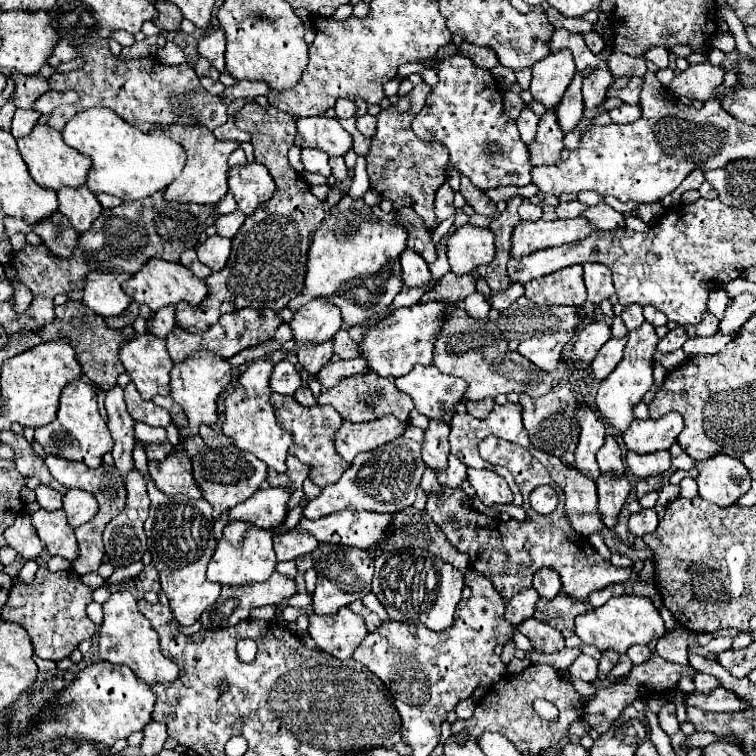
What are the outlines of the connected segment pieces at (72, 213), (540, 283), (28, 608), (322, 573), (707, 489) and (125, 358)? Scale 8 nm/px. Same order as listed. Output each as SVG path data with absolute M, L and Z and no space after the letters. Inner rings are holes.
M86 186L60 188L58 202L60 202L60 212L70 220L74 230L80 234L86 232L102 212L96 194L90 192Z
M568 266L560 272L530 280L524 284L526 298L538 306L552 304L572 304L572 300L586 300L586 286L582 280L582 266Z
M40 566L32 584L14 582L8 602L2 608L2 620L20 624L28 632L34 652L44 660L56 662L68 658L82 640L94 636L96 624L86 616L88 602L92 602L92 588L84 586L72 568L50 572L46 566Z
M318 544L318 548L310 552L310 556L314 560L314 570L318 572L318 582L312 598L316 614L336 614L340 608L372 592L370 584L374 574L374 556L370 556L368 550L342 548L342 544Z
M716 454L696 462L696 470L698 494L716 506L732 506L750 490L752 478L746 466L728 454Z
M136 334L134 340L122 346L120 358L124 362L126 374L136 384L140 396L144 400L152 400L154 396L168 396L168 380L170 368L174 362L166 352L166 342L152 334Z

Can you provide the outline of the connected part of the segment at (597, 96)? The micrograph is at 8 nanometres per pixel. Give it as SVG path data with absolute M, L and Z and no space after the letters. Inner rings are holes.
M598 68L592 74L588 74L584 78L584 86L582 86L584 106L586 108L594 108L594 106L602 104L610 84L612 84L612 72L606 70L606 68Z

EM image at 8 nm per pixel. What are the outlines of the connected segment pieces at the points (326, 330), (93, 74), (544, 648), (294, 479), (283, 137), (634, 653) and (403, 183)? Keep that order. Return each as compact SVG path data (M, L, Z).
M318 298L296 310L288 326L292 328L296 342L322 344L332 340L334 334L342 328L342 318L336 306L332 306L328 300Z
M98 40L96 44L86 44L78 48L78 54L84 56L84 66L74 72L54 74L50 78L50 86L54 90L76 90L78 104L82 108L110 108L126 122L142 132L150 130L164 130L170 124L190 126L190 124L204 124L206 128L214 130L222 126L226 116L226 104L222 98L208 94L196 76L196 72L188 64L180 66L166 66L156 58L140 58L140 60L118 60L110 48L108 40Z
M536 618L524 620L522 624L518 624L518 630L530 638L536 652L552 654L552 652L558 652L564 648L562 634L558 630L554 630L552 626L536 620Z
M288 456L286 466L288 466L288 470L284 473L278 473L273 469L268 469L268 484L270 486L276 486L276 488L286 488L290 492L302 488L302 482L308 478L306 464L302 464L294 456Z
M246 102L244 108L236 112L234 122L240 130L250 132L256 162L270 170L270 176L278 184L278 192L246 218L232 240L232 254L224 270L212 272L206 280L210 294L202 306L190 308L186 302L176 306L176 326L186 328L188 332L206 332L206 328L216 324L222 314L242 308L270 308L274 312L286 308L286 304L302 292L310 236L324 220L322 202L310 192L306 180L288 162L288 148L294 144L296 136L296 120L286 112L278 112L274 106L262 108L256 102Z
M634 644L634 646L630 646L628 648L628 652L626 652L630 658L632 658L632 662L634 664L642 664L642 662L646 662L648 660L648 656L652 654L650 652L650 648L648 646L644 646L644 644Z
M420 82L396 104L392 104L388 110L382 110L376 116L378 132L372 138L366 162L368 162L368 176L372 190L376 190L382 198L392 200L394 210L400 210L404 206L414 208L422 216L426 228L434 230L438 226L438 220L434 216L434 196L436 190L446 182L444 172L448 166L448 152L446 146L442 146L440 142L418 140L418 136L410 128L414 116L424 108L430 90L432 90L430 84Z

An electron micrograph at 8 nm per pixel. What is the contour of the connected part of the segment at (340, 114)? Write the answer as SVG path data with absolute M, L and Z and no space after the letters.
M348 98L346 100L338 100L334 110L336 110L336 118L352 118L358 112L356 104L352 100L348 100Z

